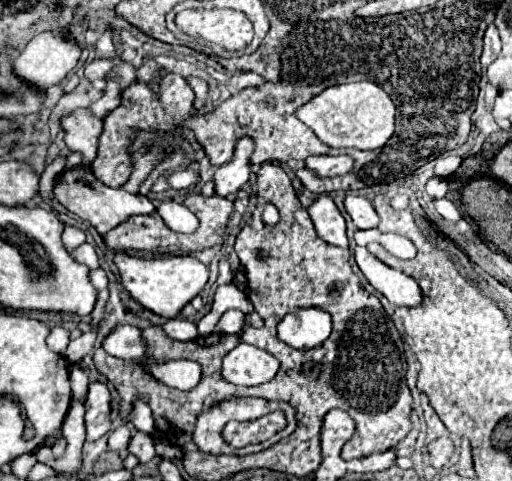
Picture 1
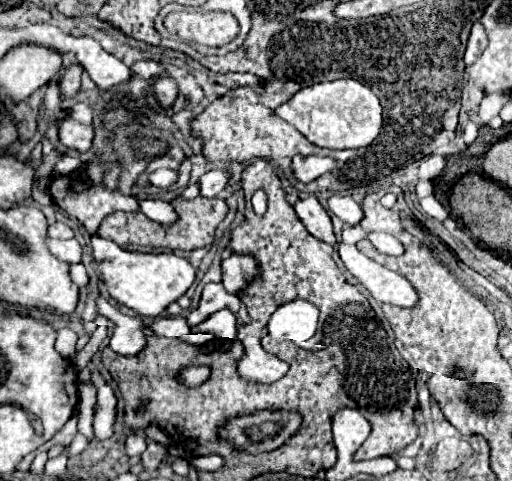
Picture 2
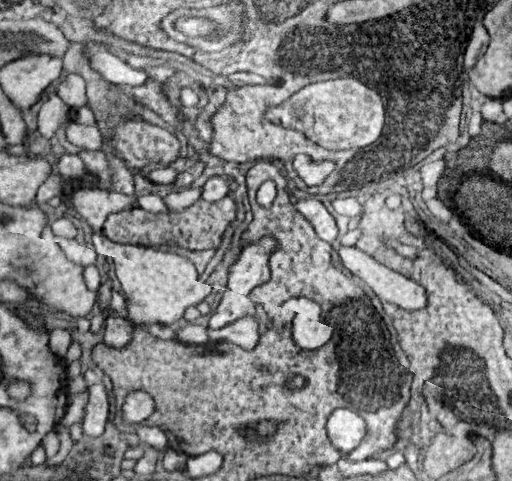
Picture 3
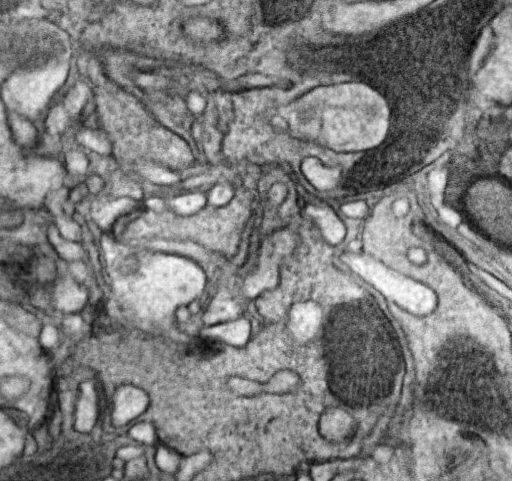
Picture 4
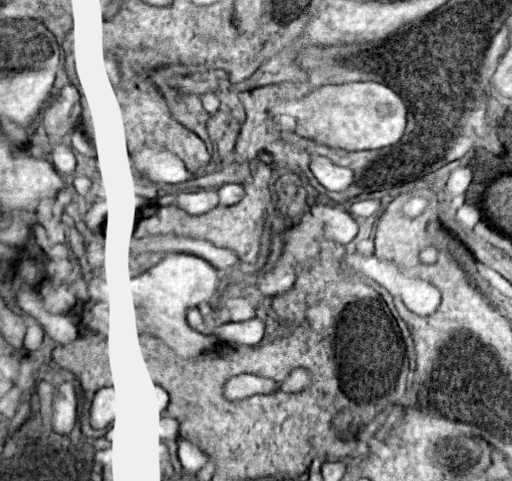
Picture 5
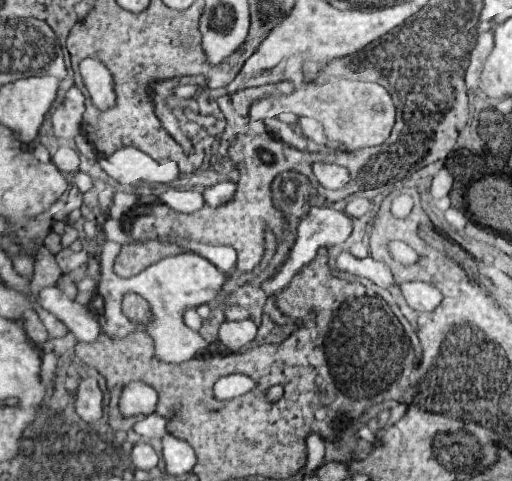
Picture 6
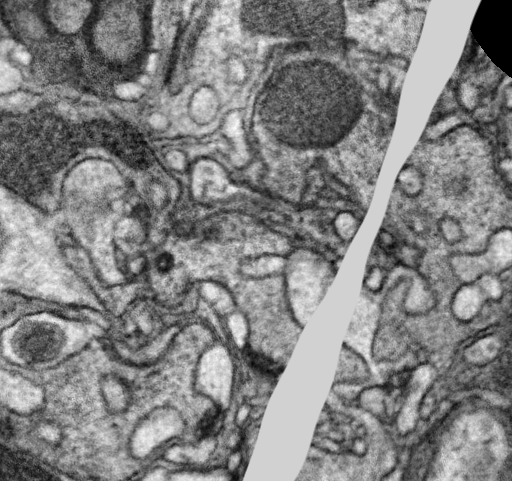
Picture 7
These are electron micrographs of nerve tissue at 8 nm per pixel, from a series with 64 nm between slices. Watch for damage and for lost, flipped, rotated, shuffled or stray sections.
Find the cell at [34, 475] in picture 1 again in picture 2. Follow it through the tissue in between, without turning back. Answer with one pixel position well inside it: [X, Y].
[56, 466]

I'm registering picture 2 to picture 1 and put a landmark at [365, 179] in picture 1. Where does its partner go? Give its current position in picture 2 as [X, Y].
[353, 177]

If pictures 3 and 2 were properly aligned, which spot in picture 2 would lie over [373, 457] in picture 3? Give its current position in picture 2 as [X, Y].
[377, 456]

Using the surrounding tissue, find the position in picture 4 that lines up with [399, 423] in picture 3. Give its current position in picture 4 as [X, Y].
[391, 420]

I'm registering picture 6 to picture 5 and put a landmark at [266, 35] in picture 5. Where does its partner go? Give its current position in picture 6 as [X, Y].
[248, 39]

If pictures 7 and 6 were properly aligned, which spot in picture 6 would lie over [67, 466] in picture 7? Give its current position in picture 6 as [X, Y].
[95, 0]

